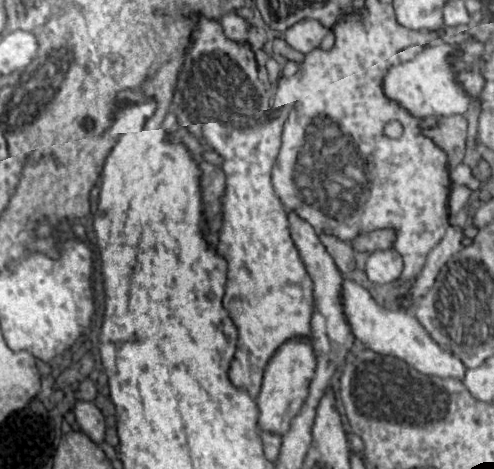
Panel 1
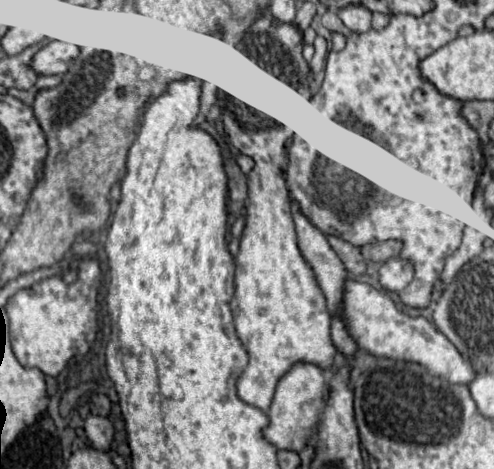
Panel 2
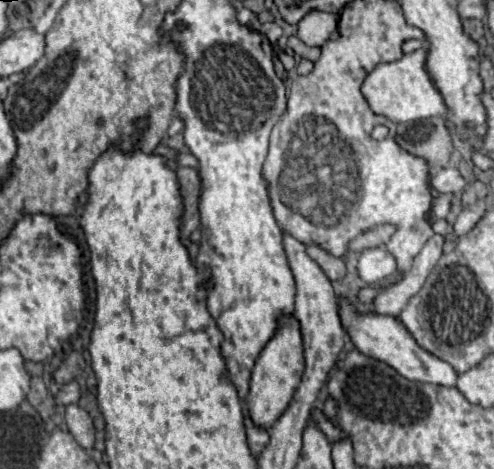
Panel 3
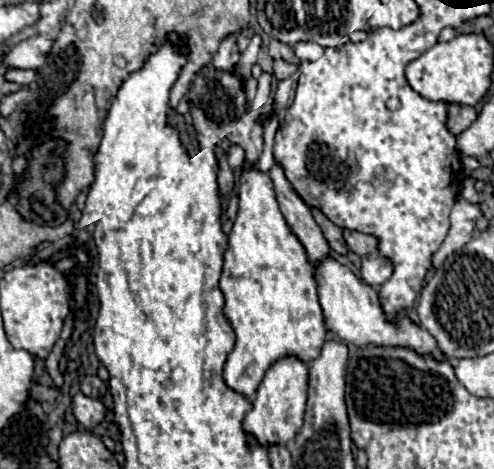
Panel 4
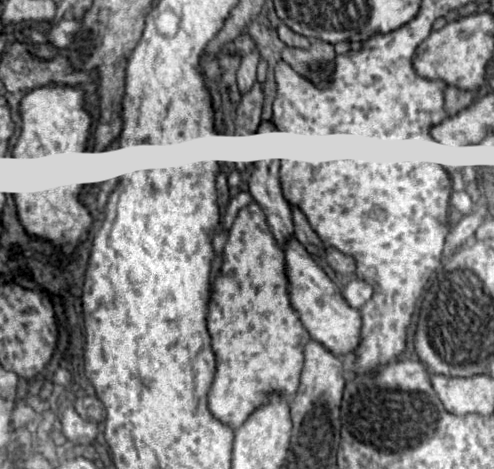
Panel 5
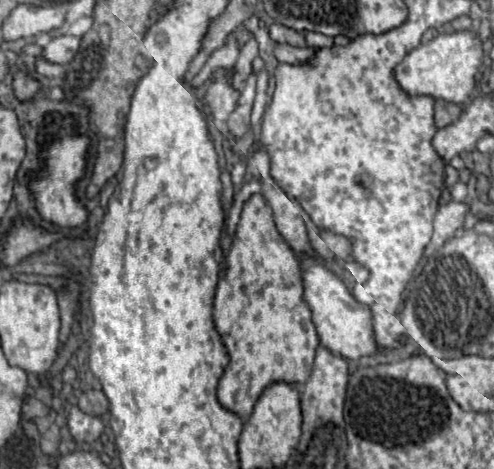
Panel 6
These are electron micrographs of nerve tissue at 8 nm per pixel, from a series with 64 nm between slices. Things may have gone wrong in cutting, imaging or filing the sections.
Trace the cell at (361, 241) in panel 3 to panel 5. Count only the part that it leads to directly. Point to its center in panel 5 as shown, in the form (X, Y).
(342, 263)

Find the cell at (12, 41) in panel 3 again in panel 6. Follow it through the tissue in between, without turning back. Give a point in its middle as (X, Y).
(60, 51)

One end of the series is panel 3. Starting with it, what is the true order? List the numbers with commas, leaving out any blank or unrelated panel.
3, 1, 2, 4, 6, 5

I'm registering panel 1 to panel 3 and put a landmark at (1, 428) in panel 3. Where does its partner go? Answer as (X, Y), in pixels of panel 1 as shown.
(13, 425)

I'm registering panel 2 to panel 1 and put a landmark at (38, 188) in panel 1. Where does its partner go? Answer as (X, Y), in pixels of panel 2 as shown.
(53, 193)

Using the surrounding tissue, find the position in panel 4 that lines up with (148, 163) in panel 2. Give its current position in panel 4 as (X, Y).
(107, 172)

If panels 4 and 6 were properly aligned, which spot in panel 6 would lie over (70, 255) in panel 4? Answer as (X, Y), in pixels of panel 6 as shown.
(66, 270)

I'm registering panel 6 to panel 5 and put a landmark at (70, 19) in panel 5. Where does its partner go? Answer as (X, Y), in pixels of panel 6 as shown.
(78, 34)

